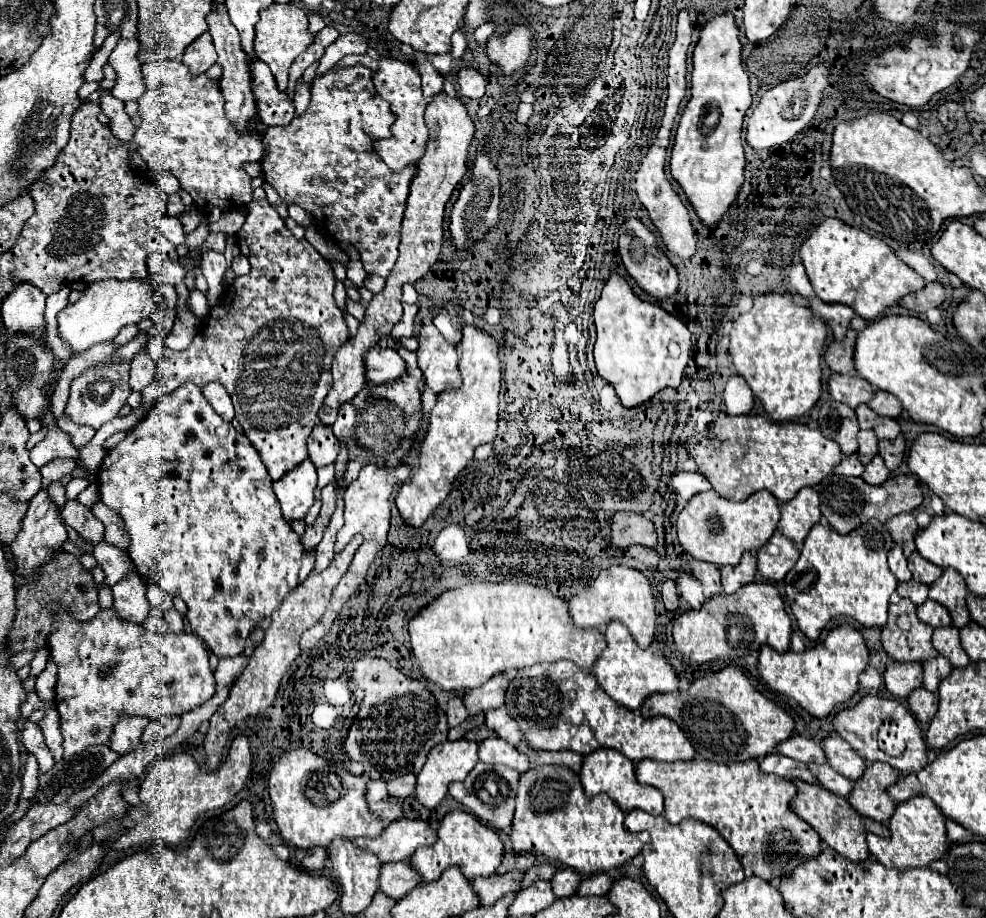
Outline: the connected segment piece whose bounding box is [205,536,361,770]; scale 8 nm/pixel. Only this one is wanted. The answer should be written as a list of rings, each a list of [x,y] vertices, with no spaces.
[[[361,536],[353,538],[345,546],[345,550],[331,560],[331,564],[329,564],[329,568],[325,572],[321,572],[321,574],[311,572],[309,578],[303,584],[299,584],[293,592],[287,594],[287,598],[279,606],[279,610],[271,614],[273,622],[271,622],[271,626],[269,626],[269,630],[265,634],[263,644],[259,644],[255,648],[255,652],[249,658],[249,664],[247,664],[245,672],[239,676],[239,680],[231,688],[231,694],[229,694],[227,702],[211,718],[211,726],[209,726],[207,734],[205,734],[205,760],[207,760],[207,770],[215,770],[221,764],[225,742],[227,742],[231,730],[241,720],[265,716],[267,708],[273,704],[273,698],[275,698],[275,694],[279,690],[279,684],[281,684],[283,674],[287,672],[287,668],[291,666],[291,662],[299,656],[299,638],[301,638],[301,634],[305,630],[313,628],[321,620],[321,616],[325,614],[327,604],[331,600],[331,594],[333,594],[333,588],[339,584],[341,576],[349,570],[351,560],[353,560],[353,556],[355,556],[355,552],[357,552],[359,546],[361,546]]]

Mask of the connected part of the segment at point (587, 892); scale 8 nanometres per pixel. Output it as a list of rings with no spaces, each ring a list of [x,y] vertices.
[[[595,874],[581,880],[579,896],[607,896],[611,890],[611,878],[607,874]]]

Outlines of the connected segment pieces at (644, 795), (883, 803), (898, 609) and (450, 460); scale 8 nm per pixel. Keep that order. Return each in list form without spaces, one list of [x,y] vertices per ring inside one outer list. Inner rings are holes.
[[[605,748],[605,750],[595,750],[593,754],[585,756],[583,770],[581,770],[581,782],[583,782],[585,794],[589,798],[603,792],[609,798],[613,798],[621,806],[623,812],[639,808],[639,810],[645,810],[645,812],[649,812],[653,816],[663,814],[663,796],[659,794],[659,790],[651,788],[651,786],[645,786],[645,784],[639,784],[637,776],[635,776],[635,764],[633,764],[633,760],[625,758],[617,750]]]
[[[873,762],[867,766],[863,778],[855,782],[857,790],[847,798],[849,804],[861,814],[877,822],[887,822],[897,808],[891,800],[887,788],[901,778],[901,772],[893,770],[885,762]]]
[[[901,600],[897,606],[889,608],[889,622],[881,632],[881,642],[885,652],[897,662],[925,662],[937,656],[937,650],[931,644],[933,628],[923,624],[915,614],[915,604]],[[897,614],[907,614],[911,620],[911,630],[901,632],[895,624]]]
[[[465,326],[459,346],[459,372],[463,376],[463,386],[459,390],[445,390],[437,396],[437,404],[433,406],[429,418],[429,430],[421,444],[419,468],[413,478],[401,486],[395,500],[403,524],[409,528],[421,528],[427,518],[433,516],[439,504],[449,496],[459,472],[473,460],[473,450],[481,444],[493,442],[497,436],[501,388],[501,360],[497,340],[475,326]]]

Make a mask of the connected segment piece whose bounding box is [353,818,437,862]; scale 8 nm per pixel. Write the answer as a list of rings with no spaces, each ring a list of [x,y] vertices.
[[[399,818],[391,822],[377,838],[355,838],[357,848],[377,854],[381,862],[399,862],[409,858],[417,846],[429,846],[437,840],[437,832],[423,820]]]

